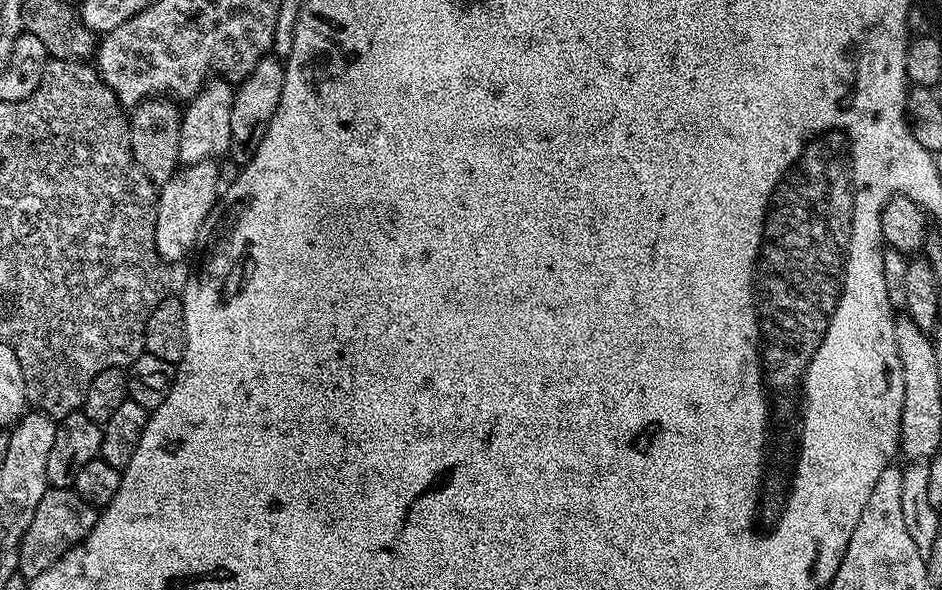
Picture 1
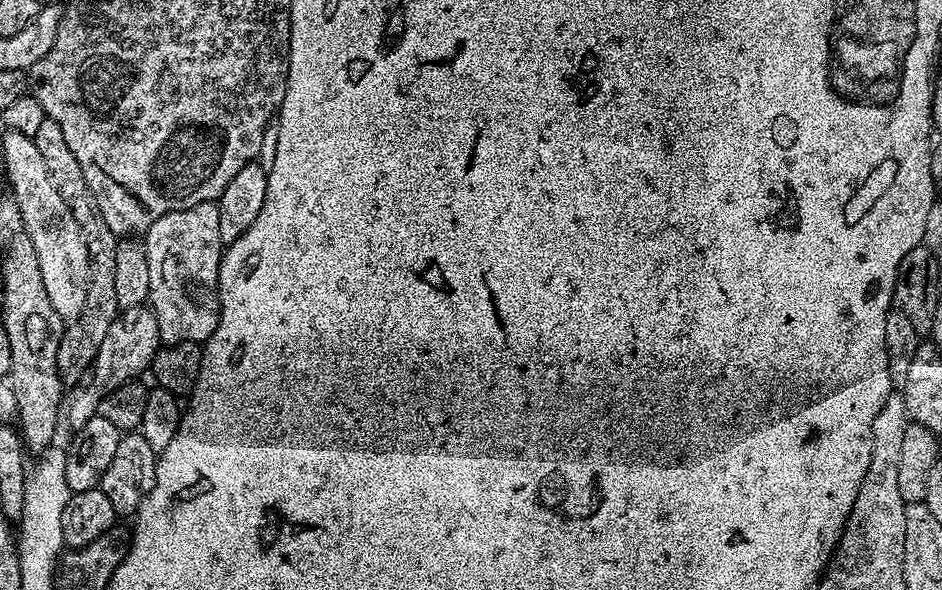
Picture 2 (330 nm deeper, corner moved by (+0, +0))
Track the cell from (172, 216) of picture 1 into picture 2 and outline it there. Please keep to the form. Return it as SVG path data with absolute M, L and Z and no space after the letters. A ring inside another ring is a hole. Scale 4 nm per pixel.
M151 307L123 309L102 339L86 379L75 389L77 392L73 396L71 393L67 401L66 424L69 424L69 429L75 430L86 426L90 418L98 415L100 403L106 394L110 394L118 386L135 381L139 377L136 376L139 372L147 373L152 359L156 357L156 352L161 346L158 322L154 318Z

